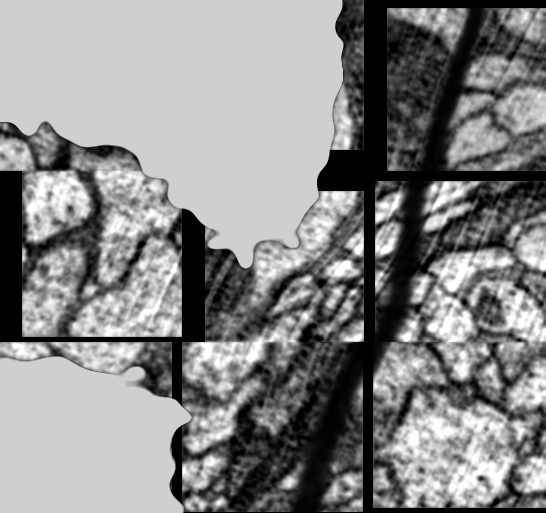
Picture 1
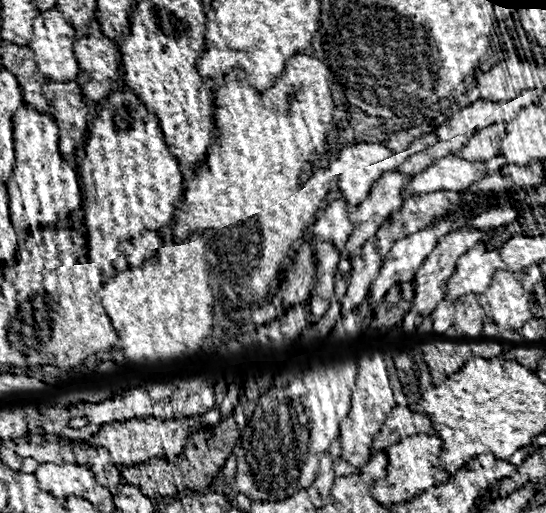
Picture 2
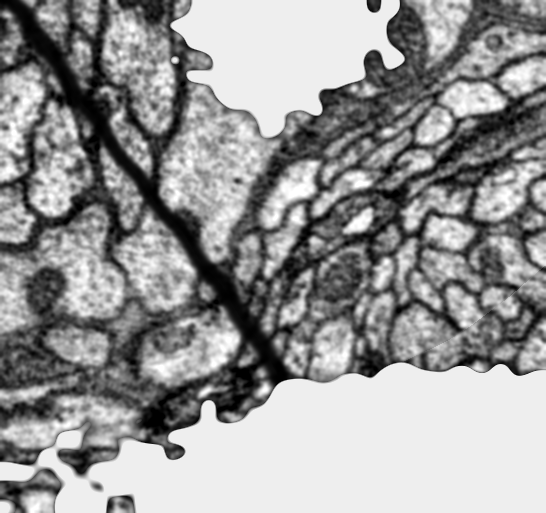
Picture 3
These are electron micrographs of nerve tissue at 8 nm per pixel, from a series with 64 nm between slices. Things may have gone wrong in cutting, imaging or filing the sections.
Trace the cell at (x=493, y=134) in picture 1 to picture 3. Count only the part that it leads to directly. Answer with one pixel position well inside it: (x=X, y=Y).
(x=436, y=125)

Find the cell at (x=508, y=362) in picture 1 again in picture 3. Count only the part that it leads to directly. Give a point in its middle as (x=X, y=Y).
(x=542, y=291)

